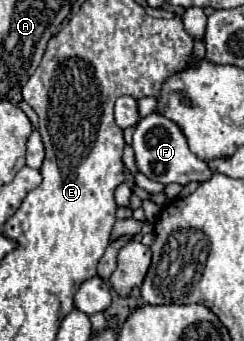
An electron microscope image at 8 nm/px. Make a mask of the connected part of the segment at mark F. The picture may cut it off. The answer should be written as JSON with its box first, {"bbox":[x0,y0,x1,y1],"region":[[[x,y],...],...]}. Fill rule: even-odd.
{"bbox":[133,111,211,185],"region":[[[157,111],[149,113],[141,119],[141,123],[135,127],[133,135],[133,151],[137,167],[143,175],[147,175],[151,181],[159,181],[163,185],[167,183],[191,183],[191,181],[205,181],[211,177],[211,171],[203,159],[197,159],[193,151],[189,151],[185,135],[181,135],[181,127],[173,123],[171,119],[165,119],[163,115],[157,115]]]}

